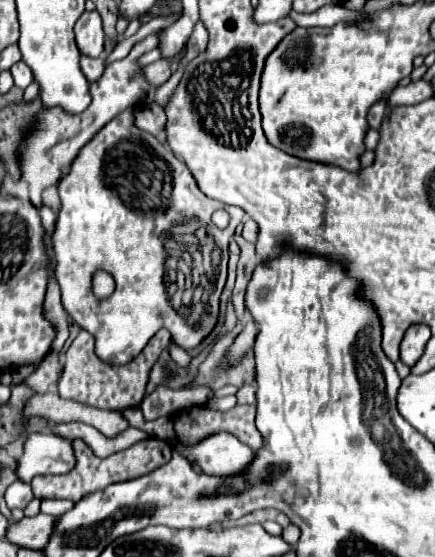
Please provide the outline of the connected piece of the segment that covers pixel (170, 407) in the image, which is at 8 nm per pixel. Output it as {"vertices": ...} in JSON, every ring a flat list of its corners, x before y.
{"vertices":[[161,384,143,398,141,410,145,420,157,420,163,416,171,417,185,406,203,406,209,396,211,388,207,384,191,386,187,390,173,390,167,384]]}

